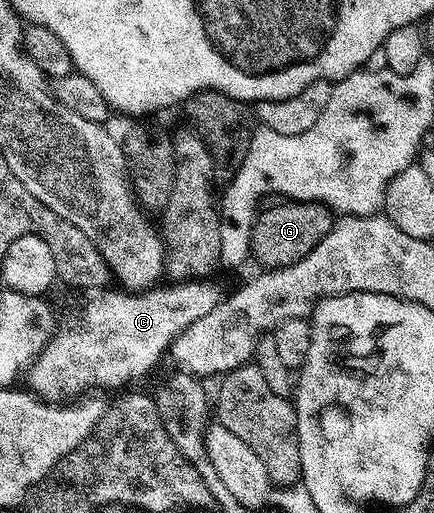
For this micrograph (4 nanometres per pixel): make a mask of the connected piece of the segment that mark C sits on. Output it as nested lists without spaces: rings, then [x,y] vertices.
[[[211,277],[193,278],[147,292],[115,294],[111,288],[104,288],[93,293],[80,319],[68,324],[68,334],[56,342],[48,362],[36,370],[36,386],[40,390],[56,390],[52,378],[68,378],[68,390],[80,396],[97,388],[107,392],[142,377],[159,364],[160,357],[169,353],[172,342],[184,329],[221,302],[222,292],[212,281]]]

